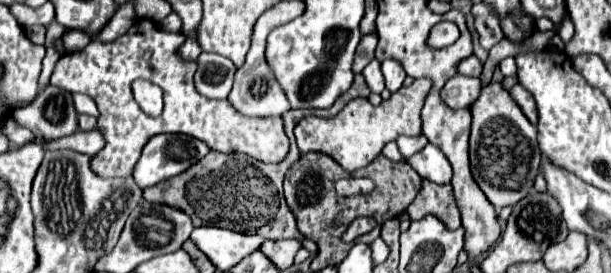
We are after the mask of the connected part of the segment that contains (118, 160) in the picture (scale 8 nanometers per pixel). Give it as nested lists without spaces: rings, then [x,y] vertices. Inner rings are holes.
[[[138,19],[130,27],[130,31],[124,33],[122,37],[118,37],[116,41],[108,41],[108,43],[92,41],[84,51],[62,55],[60,61],[56,63],[56,69],[54,69],[52,79],[50,79],[52,85],[58,85],[70,93],[86,93],[94,99],[94,81],[96,81],[96,103],[100,107],[98,131],[102,131],[102,135],[106,137],[106,147],[92,159],[92,167],[94,167],[96,175],[102,175],[102,177],[128,177],[128,175],[132,175],[132,169],[140,159],[142,147],[148,143],[150,137],[154,137],[158,133],[184,133],[190,137],[204,139],[204,143],[208,143],[214,151],[244,153],[244,155],[254,157],[254,159],[264,161],[264,163],[280,163],[286,157],[290,145],[288,145],[288,135],[284,133],[282,117],[246,117],[246,115],[238,113],[230,105],[228,99],[212,101],[212,99],[206,99],[204,95],[198,95],[194,81],[192,81],[192,77],[196,73],[196,63],[180,59],[178,49],[182,43],[184,43],[182,33],[164,33],[164,31],[158,31],[158,27],[152,21]],[[134,79],[148,79],[148,81],[154,81],[156,85],[162,87],[164,111],[160,117],[148,117],[138,107],[132,92]]]

